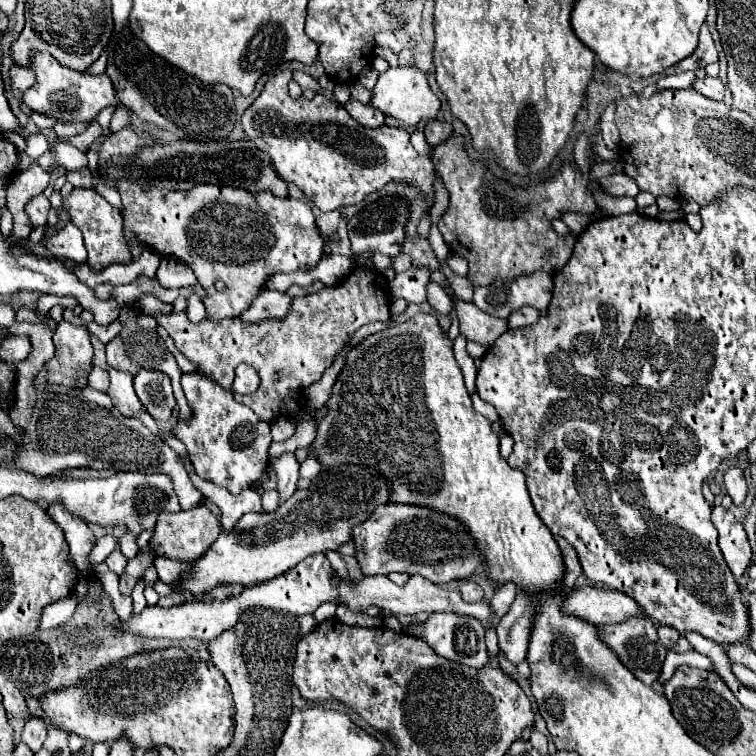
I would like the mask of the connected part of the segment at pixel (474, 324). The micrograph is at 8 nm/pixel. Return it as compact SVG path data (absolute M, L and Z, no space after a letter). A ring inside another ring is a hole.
M454 297L454 305L460 319L460 333L468 341L480 343L488 349L508 329L508 319L492 317L480 311L474 303L464 303L458 297Z

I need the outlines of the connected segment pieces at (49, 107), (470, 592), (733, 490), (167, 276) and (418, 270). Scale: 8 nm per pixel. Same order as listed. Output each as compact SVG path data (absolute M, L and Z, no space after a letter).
M32 51L30 55L30 69L36 73L36 85L28 87L28 91L22 93L22 101L36 113L42 113L46 117L54 117L56 121L84 121L90 123L96 119L96 115L108 107L116 105L114 87L106 73L90 75L86 71L74 71L64 65L60 65L50 53Z
M464 579L464 581L460 583L460 593L462 593L464 601L470 601L470 603L474 603L474 601L480 601L480 599L484 597L484 591L482 591L482 587L480 587L478 583L474 583L472 579Z
M728 467L724 471L724 487L736 505L746 499L746 479L740 467Z
M162 257L160 259L160 267L156 273L160 285L168 287L168 289L182 289L182 287L196 287L196 277L190 271L188 265L184 265L182 261L176 261L172 257Z
M410 267L404 273L398 273L394 281L390 281L390 291L394 297L402 297L408 303L426 301L426 285L430 281L428 267Z

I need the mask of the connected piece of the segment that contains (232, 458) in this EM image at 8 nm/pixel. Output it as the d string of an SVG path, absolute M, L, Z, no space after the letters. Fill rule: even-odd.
M200 371L182 373L182 389L192 409L192 417L188 421L178 419L174 437L184 443L196 473L230 493L252 487L268 469L268 447L272 443L270 425L256 417L252 409L236 403L230 391L224 391Z

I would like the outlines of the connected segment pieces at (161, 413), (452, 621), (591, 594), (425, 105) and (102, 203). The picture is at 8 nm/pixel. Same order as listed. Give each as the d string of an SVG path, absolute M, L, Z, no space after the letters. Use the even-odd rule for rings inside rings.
M140 371L134 377L134 389L142 405L156 421L166 421L172 417L176 399L172 395L170 377L160 371Z
M432 613L428 621L422 623L422 639L440 655L458 663L464 663L468 667L484 667L490 663L490 653L486 649L484 643L484 631L482 631L482 623L472 619L472 617L464 617L464 615L456 615L456 613Z
M576 587L566 595L562 603L562 613L580 617L592 625L608 625L608 623L620 623L632 615L640 615L642 609L620 591L610 591L602 587Z
M400 65L400 67L390 67L386 73L378 77L378 83L374 87L374 99L372 107L380 109L388 117L400 119L406 127L416 125L420 121L430 121L438 117L440 111L440 99L432 93L426 75L416 67L416 65Z
M74 189L72 195L64 199L64 209L70 213L72 223L84 235L84 243L88 249L88 265L92 267L92 271L100 271L100 269L108 267L110 263L132 261L130 247L124 241L122 213L116 207L112 207L102 195L98 195L94 189Z

